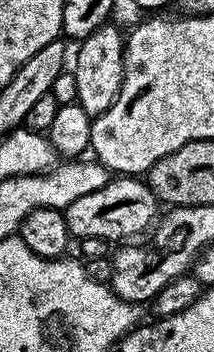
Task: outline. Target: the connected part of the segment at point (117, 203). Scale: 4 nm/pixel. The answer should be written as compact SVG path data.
M113 176L103 188L98 188L87 196L80 196L63 213L74 239L95 236L111 244L121 244L126 240L136 239L133 238L136 234L144 235L158 221L159 203L151 188L140 177Z

